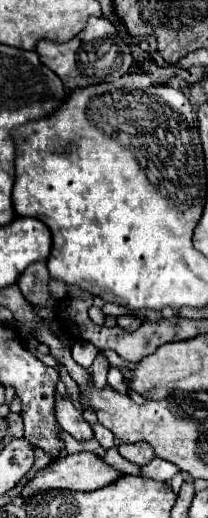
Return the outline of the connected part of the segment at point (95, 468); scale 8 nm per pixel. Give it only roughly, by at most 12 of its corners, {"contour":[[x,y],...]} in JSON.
{"contour":[[93,453],[51,461],[19,495],[95,491],[119,479]]}

